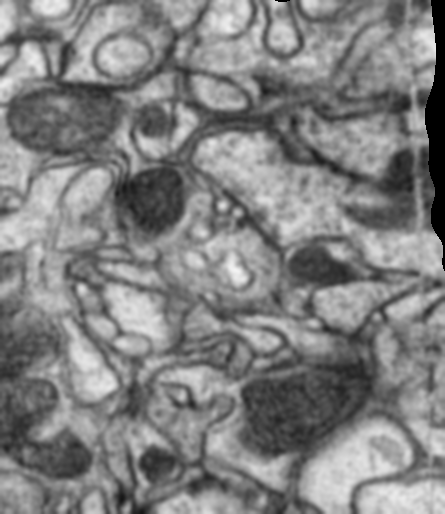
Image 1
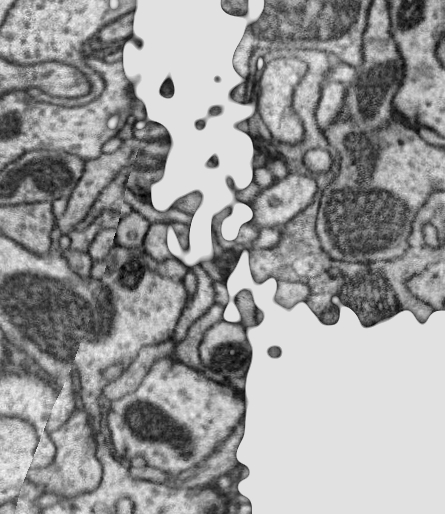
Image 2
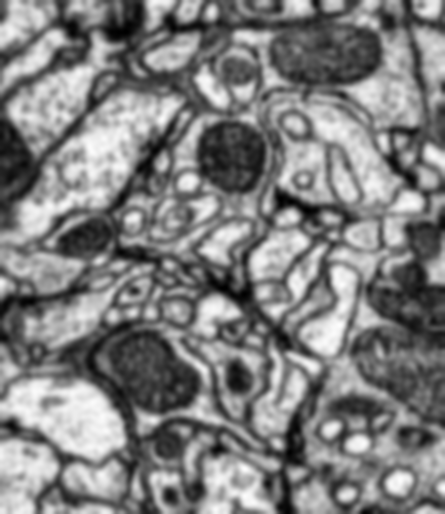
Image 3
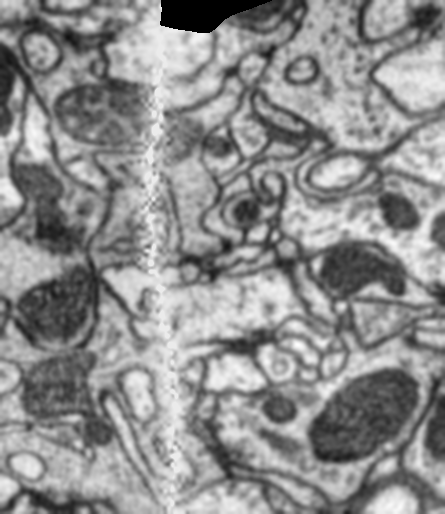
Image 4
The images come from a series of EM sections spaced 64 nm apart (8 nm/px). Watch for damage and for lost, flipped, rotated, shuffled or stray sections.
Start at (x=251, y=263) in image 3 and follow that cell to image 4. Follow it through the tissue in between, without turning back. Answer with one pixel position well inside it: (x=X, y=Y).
(x=241, y=311)

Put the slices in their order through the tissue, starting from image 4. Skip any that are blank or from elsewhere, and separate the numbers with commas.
4, 2, 1, 3

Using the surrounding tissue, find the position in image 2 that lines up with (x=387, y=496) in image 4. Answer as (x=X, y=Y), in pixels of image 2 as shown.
(x=28, y=400)

